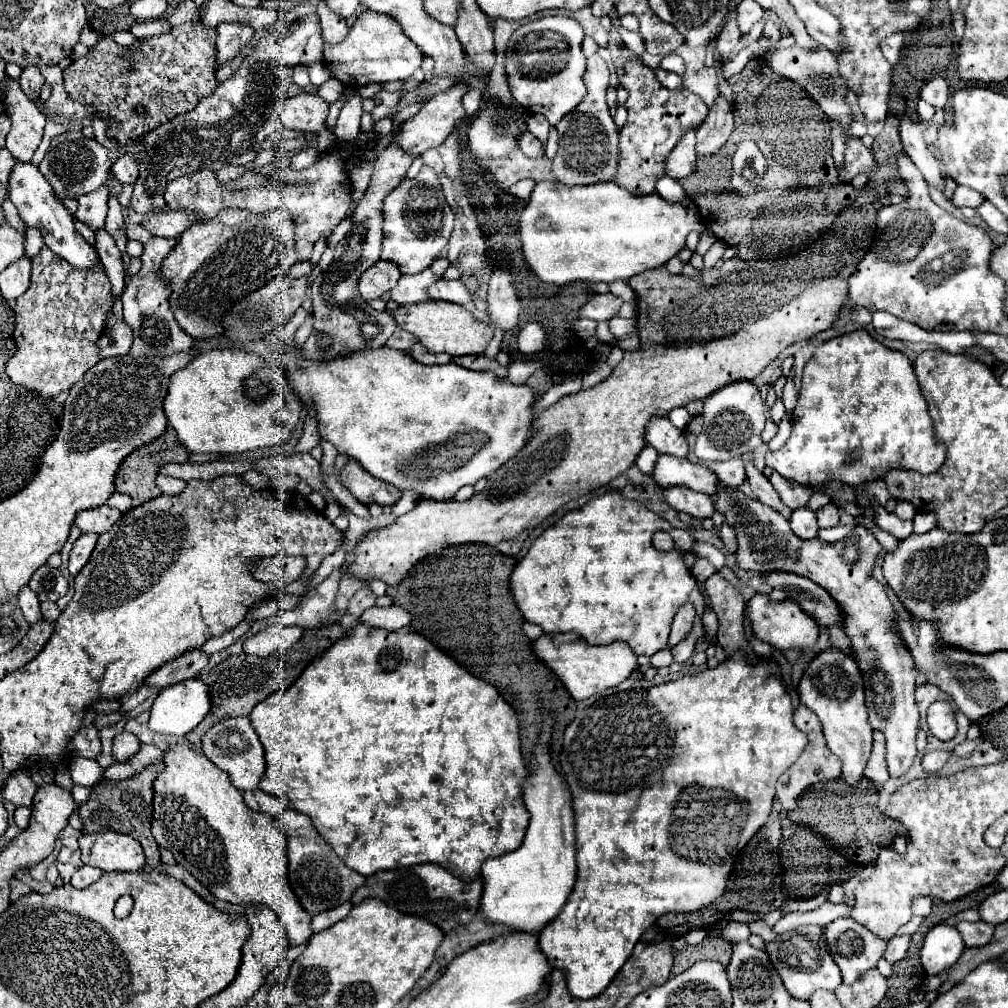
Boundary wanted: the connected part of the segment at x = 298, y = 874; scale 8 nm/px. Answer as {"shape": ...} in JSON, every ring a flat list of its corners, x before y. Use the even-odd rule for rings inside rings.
{"shape":[[287,807,279,819,275,819,277,827,283,835,287,835,289,843,289,863,287,863,287,879,297,895,301,907,313,917,321,911,333,909,351,899,353,891,365,883,365,877,353,869,349,869,335,851,331,851,329,843,313,829,311,819,303,813]]}

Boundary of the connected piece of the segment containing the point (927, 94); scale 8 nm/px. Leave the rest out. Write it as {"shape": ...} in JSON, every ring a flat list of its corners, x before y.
{"shape":[[935,77,931,79,923,89,921,89,921,99,927,101,929,105,941,109,945,107,947,99,949,99,949,85,943,77]]}

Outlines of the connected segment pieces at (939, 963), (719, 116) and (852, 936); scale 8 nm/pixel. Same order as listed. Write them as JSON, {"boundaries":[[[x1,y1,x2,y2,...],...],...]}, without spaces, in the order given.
{"boundaries":[[[935,925,923,943,921,963,929,975,939,975,943,969,949,969,957,963,961,953,965,951,965,941,959,931,951,925]],[[719,95,715,99,715,105,709,109,709,115,705,117,705,123,697,127,697,155,713,155,725,141,729,139,733,131,733,105]],[[849,917,829,923,825,927,825,937,847,985,855,983,867,969,873,969,887,947,883,939,873,937,869,929]]]}

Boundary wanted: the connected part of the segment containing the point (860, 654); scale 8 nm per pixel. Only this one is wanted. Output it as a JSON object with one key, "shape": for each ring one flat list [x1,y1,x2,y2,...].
{"shape":[[721,485,717,495,713,495,713,503,715,503,717,511,725,513,725,523,737,531,737,543,739,543,737,563,741,569,757,571,757,573,769,573,769,571,795,573,795,575,811,579,813,583,819,583,837,601,837,605,841,607,841,615,843,615,843,631,851,639,851,655,857,661,857,667,861,669,861,677,863,677,863,685,865,685,865,703,867,703,867,711,869,711,869,723,873,725,873,729,879,729,887,737,887,763,889,763,891,777,905,775,917,757,915,735,919,729,919,709,917,709,915,695,913,695,917,669,915,669,911,651,905,647,905,641,899,637,899,631,897,631,899,619,893,611,893,605,887,599,883,585,877,579,873,579,873,575,871,575,873,567,875,567,875,559,881,553,881,545,875,539,875,535,869,529,865,529,863,525,857,525,849,537,845,537,843,541,837,541,837,543,827,543,827,541,821,541,819,537,815,537,811,541,803,541,791,531,789,521,783,515,779,515,775,509,771,509,755,499,749,499,739,489,733,489,727,485]]}

